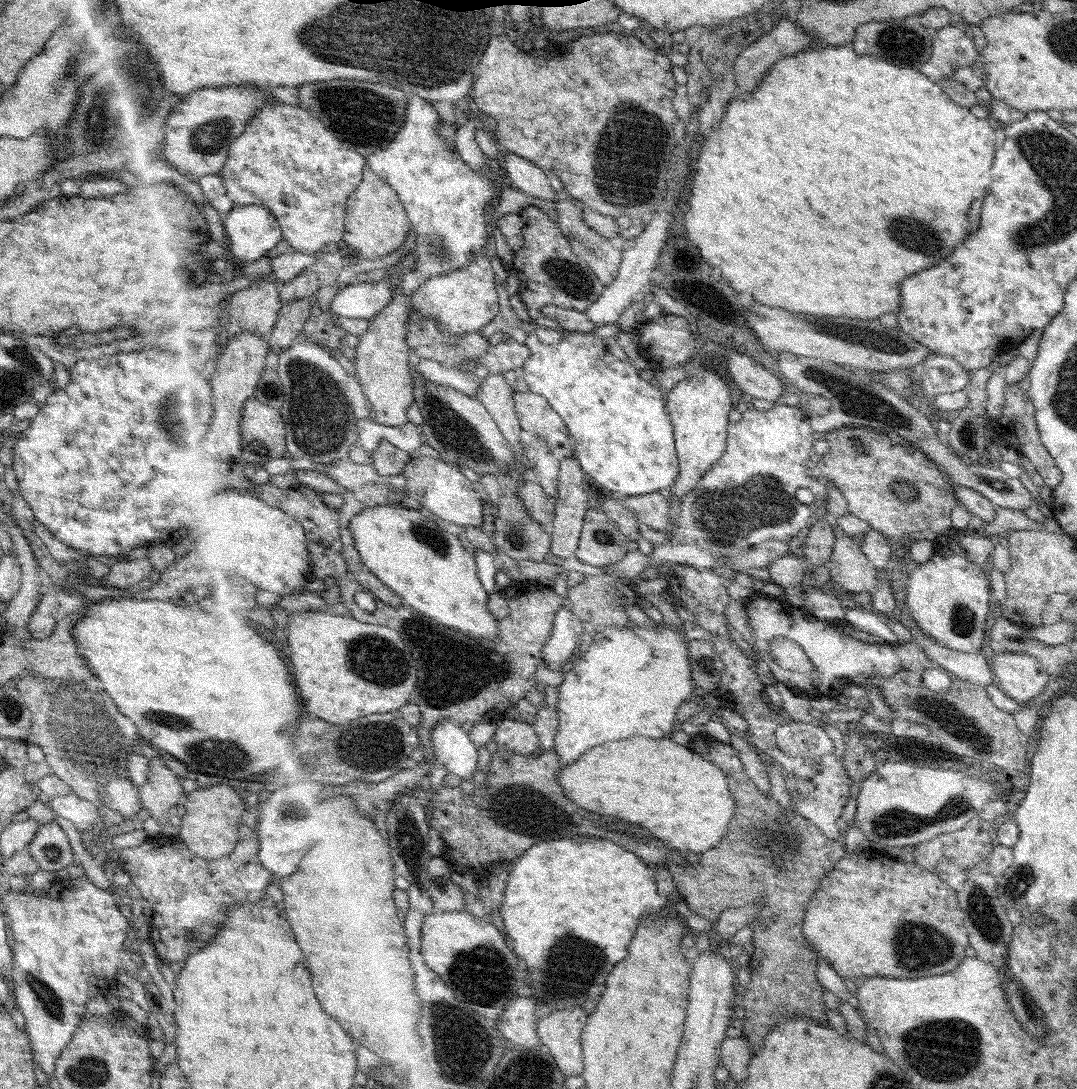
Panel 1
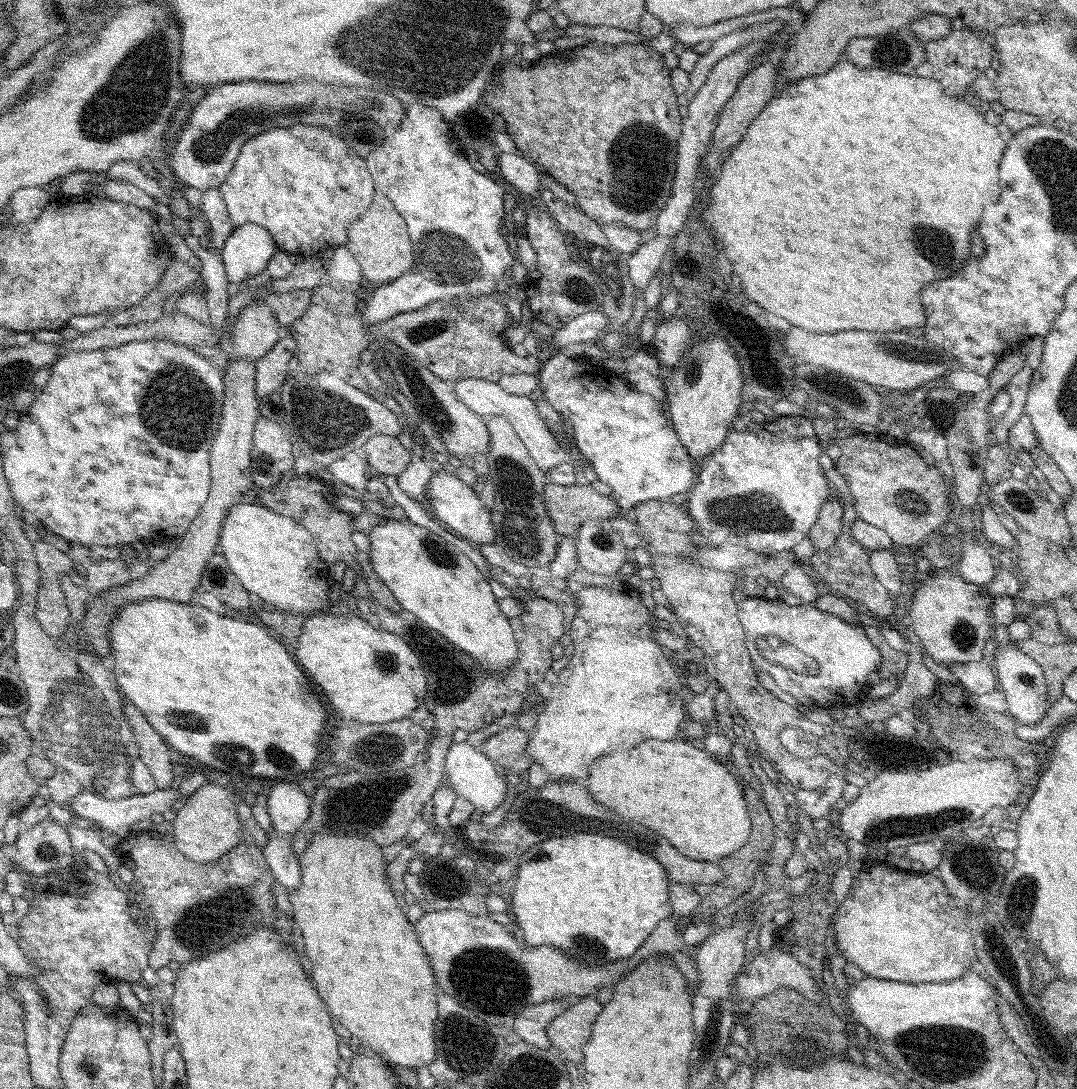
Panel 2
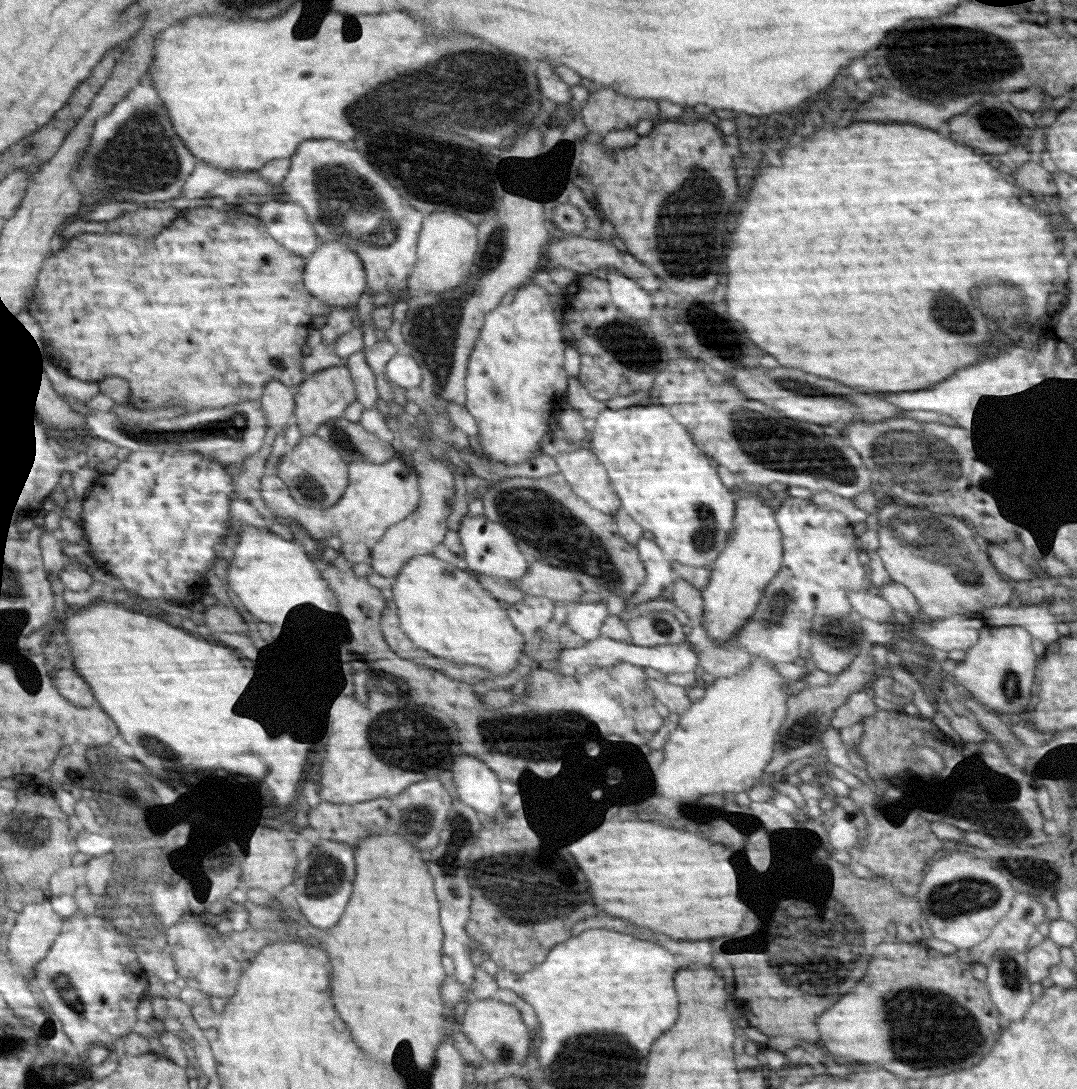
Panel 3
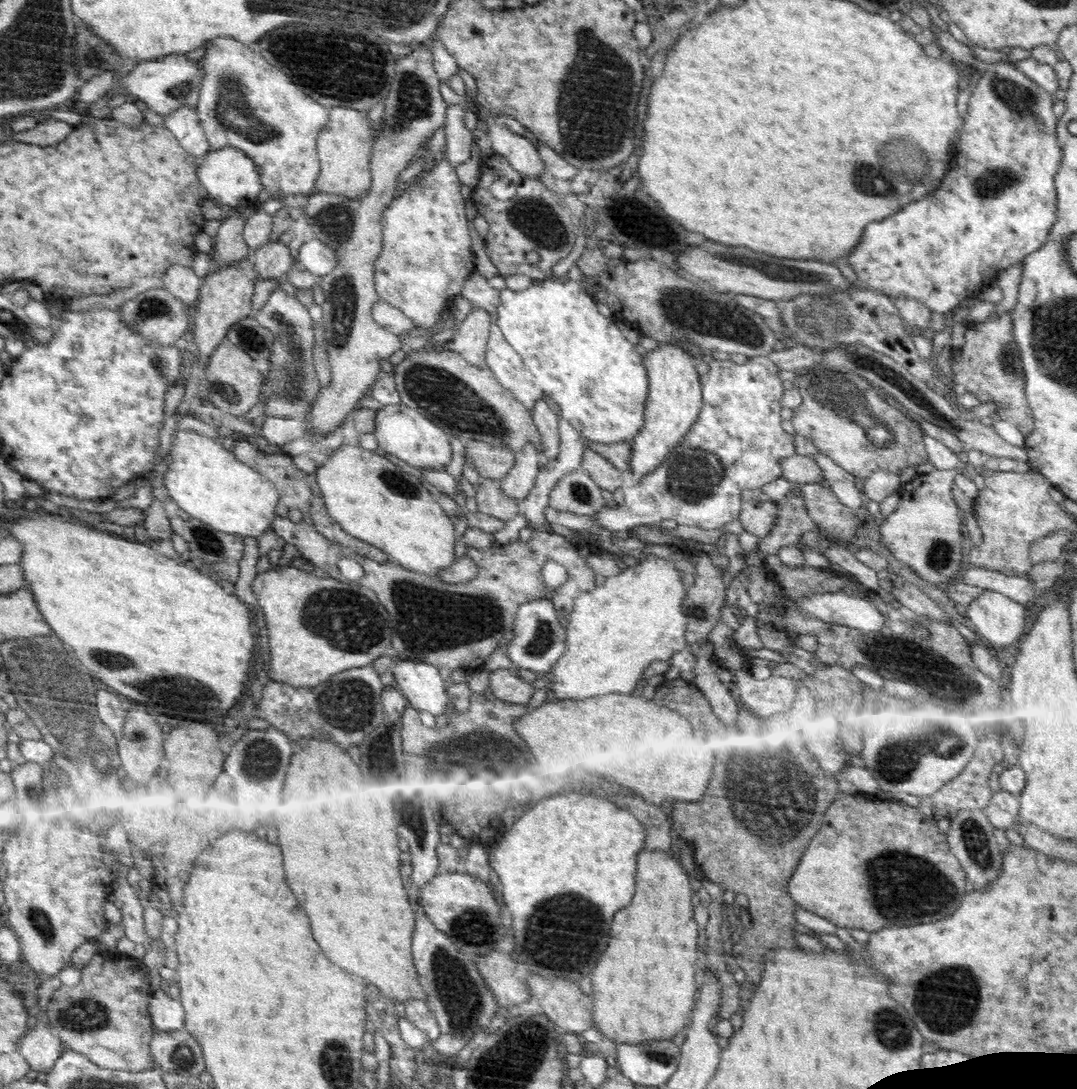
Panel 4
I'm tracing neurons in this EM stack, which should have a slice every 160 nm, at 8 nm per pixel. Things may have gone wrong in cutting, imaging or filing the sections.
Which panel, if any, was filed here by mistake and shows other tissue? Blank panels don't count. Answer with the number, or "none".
none

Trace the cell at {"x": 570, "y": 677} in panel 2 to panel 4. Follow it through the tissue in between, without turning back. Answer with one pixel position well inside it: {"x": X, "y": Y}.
{"x": 617, "y": 631}

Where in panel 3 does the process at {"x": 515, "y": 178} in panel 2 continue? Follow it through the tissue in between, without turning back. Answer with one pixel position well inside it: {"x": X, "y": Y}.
{"x": 631, "y": 298}

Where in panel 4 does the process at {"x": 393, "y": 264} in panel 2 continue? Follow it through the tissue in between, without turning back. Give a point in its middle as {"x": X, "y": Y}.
{"x": 345, "y": 146}

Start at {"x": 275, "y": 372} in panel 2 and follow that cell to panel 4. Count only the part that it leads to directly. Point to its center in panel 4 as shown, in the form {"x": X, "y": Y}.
{"x": 274, "y": 260}

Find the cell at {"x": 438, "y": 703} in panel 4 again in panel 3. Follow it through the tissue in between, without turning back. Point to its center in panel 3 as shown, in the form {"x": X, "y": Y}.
{"x": 478, "y": 786}

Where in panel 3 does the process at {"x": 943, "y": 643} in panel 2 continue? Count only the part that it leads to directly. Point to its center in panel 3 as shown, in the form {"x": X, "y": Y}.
{"x": 999, "y": 670}

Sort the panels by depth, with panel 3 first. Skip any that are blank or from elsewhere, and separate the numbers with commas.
3, 4, 1, 2

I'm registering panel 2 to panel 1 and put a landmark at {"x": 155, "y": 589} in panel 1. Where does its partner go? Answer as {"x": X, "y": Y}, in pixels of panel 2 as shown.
{"x": 153, "y": 583}

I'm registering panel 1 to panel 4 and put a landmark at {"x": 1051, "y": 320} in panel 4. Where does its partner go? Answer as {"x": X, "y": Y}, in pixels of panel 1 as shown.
{"x": 1076, "y": 376}

